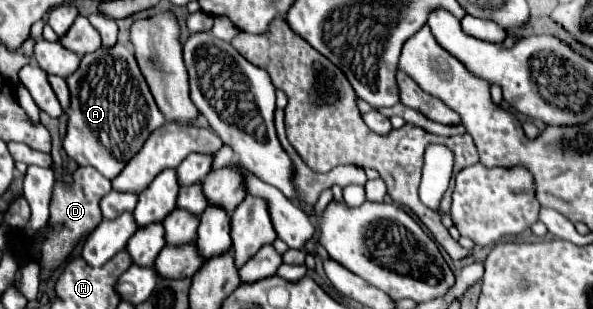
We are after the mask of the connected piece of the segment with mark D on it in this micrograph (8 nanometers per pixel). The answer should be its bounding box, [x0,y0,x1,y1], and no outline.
[40,167,112,277]

